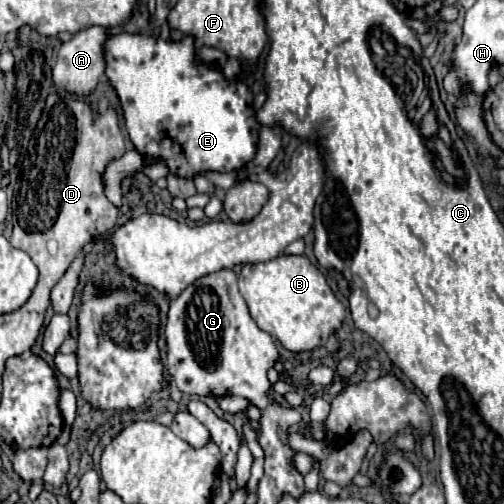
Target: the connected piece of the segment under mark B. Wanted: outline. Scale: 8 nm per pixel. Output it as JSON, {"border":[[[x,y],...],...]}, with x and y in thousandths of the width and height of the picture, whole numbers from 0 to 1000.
{"border":[[[560,502],[528,522],[488,522],[472,546],[472,569],[508,645],[583,700],[647,685],[655,661],[675,653],[687,625],[643,542],[607,506]]]}

